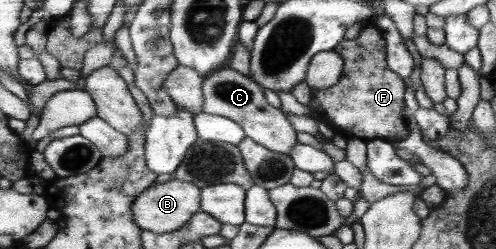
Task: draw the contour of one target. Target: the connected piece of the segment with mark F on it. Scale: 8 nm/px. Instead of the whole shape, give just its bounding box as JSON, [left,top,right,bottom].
[314,24,408,142]

